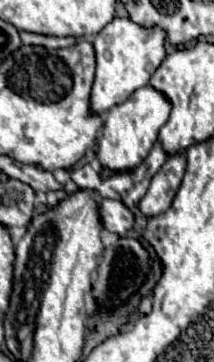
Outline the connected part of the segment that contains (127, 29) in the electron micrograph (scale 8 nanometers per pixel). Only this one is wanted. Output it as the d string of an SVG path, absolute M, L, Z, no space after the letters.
M115 17L111 23L107 23L93 37L93 47L97 53L97 73L91 93L93 113L103 113L119 103L125 103L133 91L145 87L167 55L165 41L167 33L163 33L163 29L135 25L129 17Z

